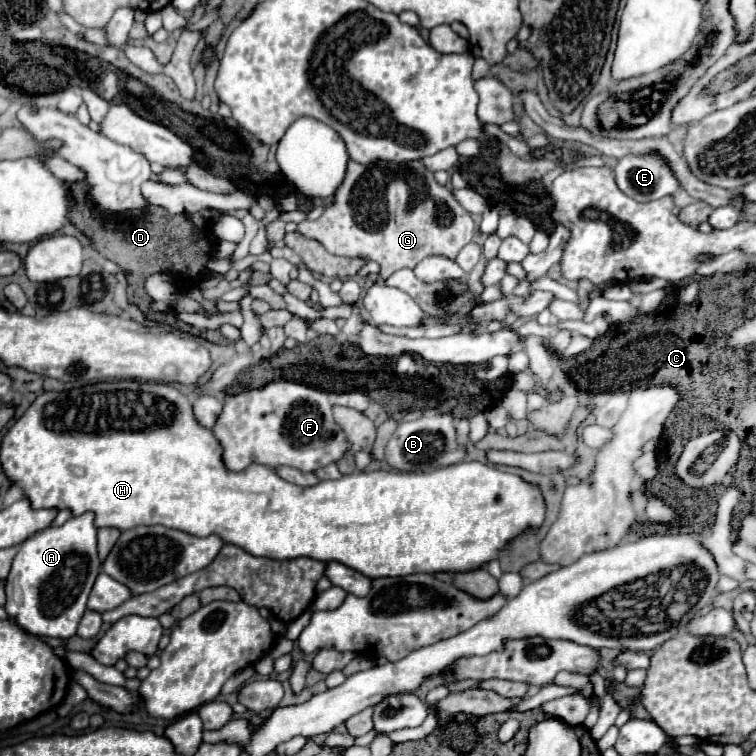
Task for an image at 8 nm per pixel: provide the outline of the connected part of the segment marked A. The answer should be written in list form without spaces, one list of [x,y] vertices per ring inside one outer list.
[[[84,512],[80,516],[74,516],[62,526],[48,526],[44,530],[38,530],[20,544],[14,556],[14,564],[6,580],[8,598],[6,598],[4,610],[8,612],[8,616],[16,618],[20,626],[26,628],[30,634],[50,636],[50,638],[72,638],[76,634],[80,618],[86,612],[86,600],[96,576],[100,574],[100,566],[102,564],[96,550],[94,512]]]

